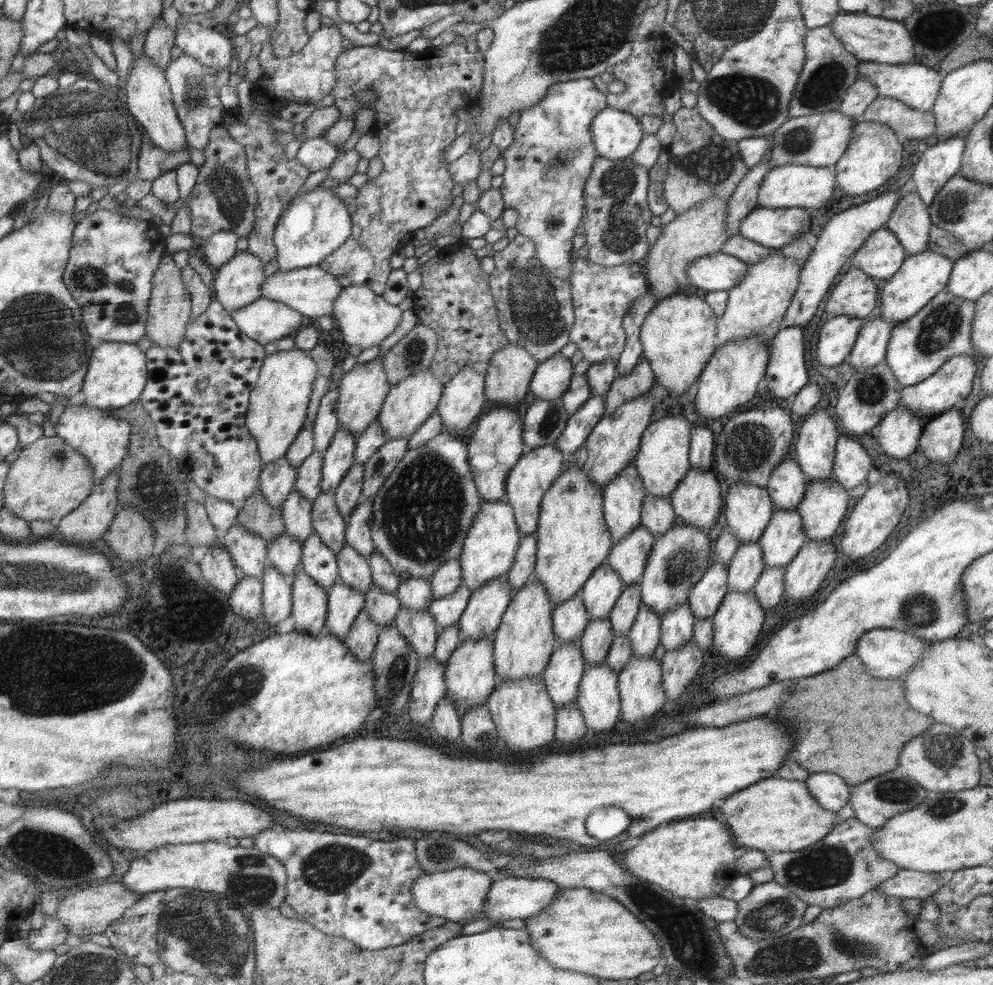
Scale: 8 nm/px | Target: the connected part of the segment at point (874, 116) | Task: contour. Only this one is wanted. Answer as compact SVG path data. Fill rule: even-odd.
M888 96L875 97L860 116L861 121L880 122L895 131L902 140L933 138L935 117L931 112L911 110L902 102Z

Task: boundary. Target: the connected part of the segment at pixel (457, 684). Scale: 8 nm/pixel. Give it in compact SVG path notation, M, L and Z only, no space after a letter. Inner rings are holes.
M481 637L481 640L462 640L447 659L444 681L447 692L445 697L453 700L460 715L467 709L483 705L488 694L491 694L495 685L501 681L494 669L492 642L485 640L485 637Z

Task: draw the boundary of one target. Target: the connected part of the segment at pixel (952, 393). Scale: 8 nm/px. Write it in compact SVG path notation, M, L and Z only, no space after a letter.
M959 355L948 358L930 377L913 386L902 387L899 405L927 418L927 416L935 416L946 411L953 404L959 404L969 394L969 390L973 386L976 359L977 356L974 355Z

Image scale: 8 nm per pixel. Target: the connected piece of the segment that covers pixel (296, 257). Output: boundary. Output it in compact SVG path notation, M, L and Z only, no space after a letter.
M320 184L301 195L295 195L279 215L273 242L279 271L288 271L309 265L318 265L323 258L331 255L348 238L351 221L345 203L331 189Z

